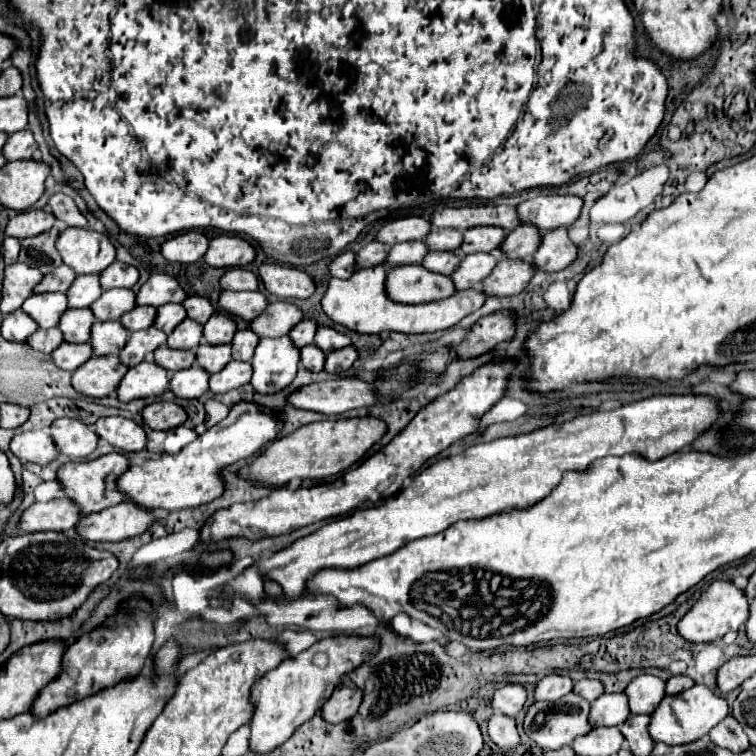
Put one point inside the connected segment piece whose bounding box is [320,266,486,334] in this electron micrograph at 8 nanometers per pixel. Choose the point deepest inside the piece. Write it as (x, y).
(360, 303)

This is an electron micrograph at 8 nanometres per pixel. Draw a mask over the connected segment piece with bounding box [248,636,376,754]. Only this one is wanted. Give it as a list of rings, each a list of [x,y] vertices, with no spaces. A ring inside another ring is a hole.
[[[334,636],[314,642],[308,650],[300,652],[298,656],[290,656],[280,662],[274,670],[266,672],[256,686],[252,688],[250,702],[254,706],[254,714],[250,718],[250,738],[248,748],[256,754],[266,754],[280,744],[284,744],[292,732],[310,720],[320,706],[330,698],[332,690],[342,682],[342,676],[348,670],[354,670],[376,650],[376,638],[358,638],[358,636]],[[314,656],[322,658],[322,664],[314,664]],[[326,656],[326,664],[324,664]]]

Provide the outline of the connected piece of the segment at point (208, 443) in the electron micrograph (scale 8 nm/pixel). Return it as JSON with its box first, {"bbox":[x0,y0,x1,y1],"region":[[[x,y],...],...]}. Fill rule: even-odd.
{"bbox":[116,402,280,510],"region":[[[238,402],[232,406],[230,414],[214,424],[208,432],[198,436],[192,444],[184,446],[178,454],[162,454],[158,458],[150,458],[142,464],[130,466],[116,478],[118,490],[136,506],[144,510],[182,510],[196,508],[212,502],[224,490],[224,484],[218,476],[218,470],[236,462],[254,456],[260,448],[272,442],[280,432],[278,418],[270,412],[262,412],[256,404]]]}

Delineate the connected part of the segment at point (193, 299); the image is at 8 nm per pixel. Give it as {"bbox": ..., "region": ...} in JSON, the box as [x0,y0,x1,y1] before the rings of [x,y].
{"bbox":[182,296,214,324],"region":[[[188,296],[182,302],[182,306],[186,310],[186,316],[200,322],[200,324],[206,324],[206,320],[214,314],[214,306],[202,296]]]}

